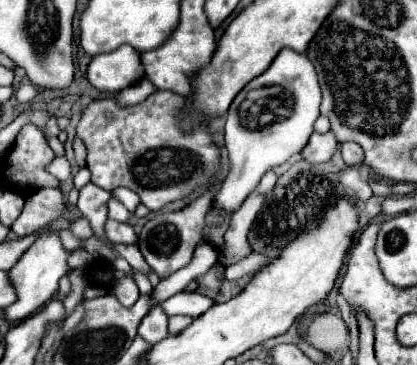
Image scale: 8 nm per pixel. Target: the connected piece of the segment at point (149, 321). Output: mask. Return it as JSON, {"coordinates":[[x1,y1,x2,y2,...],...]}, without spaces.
{"coordinates":[[155,306,141,322,139,330,137,330,139,336,143,336,149,344,157,344,161,342,163,338,169,336,167,332,167,316,165,312,161,310,161,306]]}

